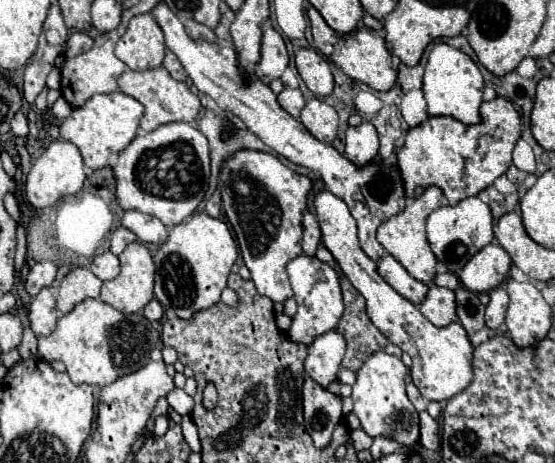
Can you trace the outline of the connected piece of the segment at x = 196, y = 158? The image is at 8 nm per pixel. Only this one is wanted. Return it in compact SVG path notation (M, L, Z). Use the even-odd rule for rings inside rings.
M167 123L167 125L161 125L157 127L155 131L143 135L143 137L135 137L125 151L121 151L119 155L119 163L115 165L115 177L117 177L117 201L123 209L135 209L135 211L141 211L141 213L147 213L147 215L153 215L157 219L163 221L165 227L173 227L173 225L179 225L183 223L187 217L191 217L197 209L197 205L203 201L205 193L207 193L207 187L209 187L209 147L207 147L207 139L205 135L191 123Z

